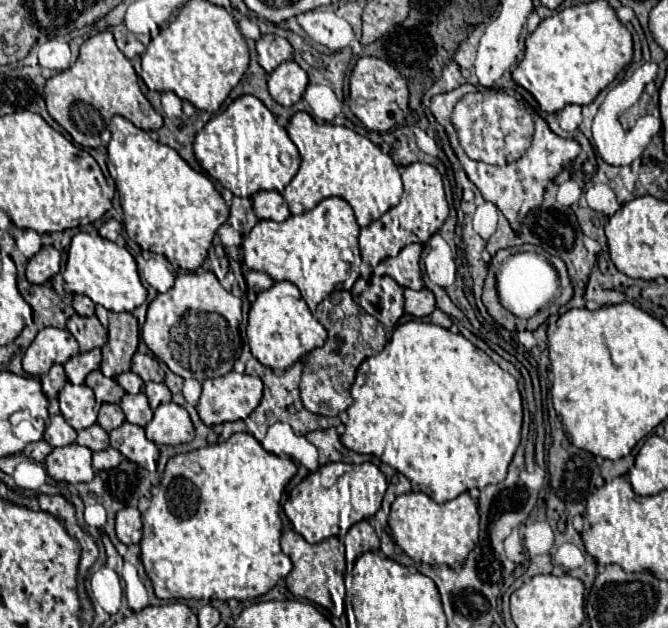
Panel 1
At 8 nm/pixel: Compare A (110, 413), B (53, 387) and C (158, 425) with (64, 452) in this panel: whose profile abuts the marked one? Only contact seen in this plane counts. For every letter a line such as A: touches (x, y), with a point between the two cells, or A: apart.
A: apart
B: apart
C: apart

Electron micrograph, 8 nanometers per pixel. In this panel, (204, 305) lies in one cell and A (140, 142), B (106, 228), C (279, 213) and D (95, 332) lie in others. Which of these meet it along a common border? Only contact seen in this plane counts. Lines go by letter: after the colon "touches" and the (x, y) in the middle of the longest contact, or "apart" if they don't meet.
A: touches (187, 270)
B: apart
C: apart
D: apart

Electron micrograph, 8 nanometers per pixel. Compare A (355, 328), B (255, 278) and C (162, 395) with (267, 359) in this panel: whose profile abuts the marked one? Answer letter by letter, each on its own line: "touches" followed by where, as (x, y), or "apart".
A: touches (324, 329)
B: touches (266, 289)
C: apart

